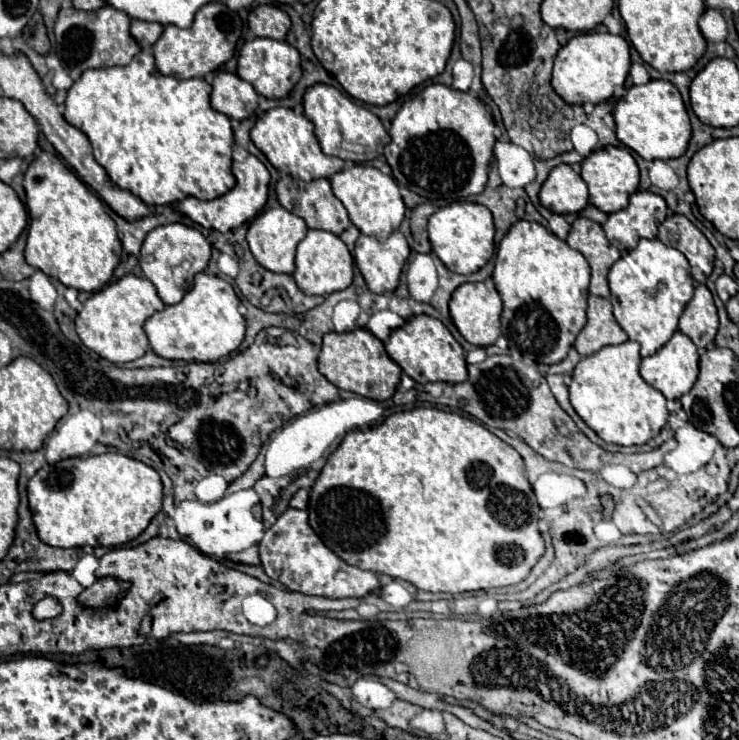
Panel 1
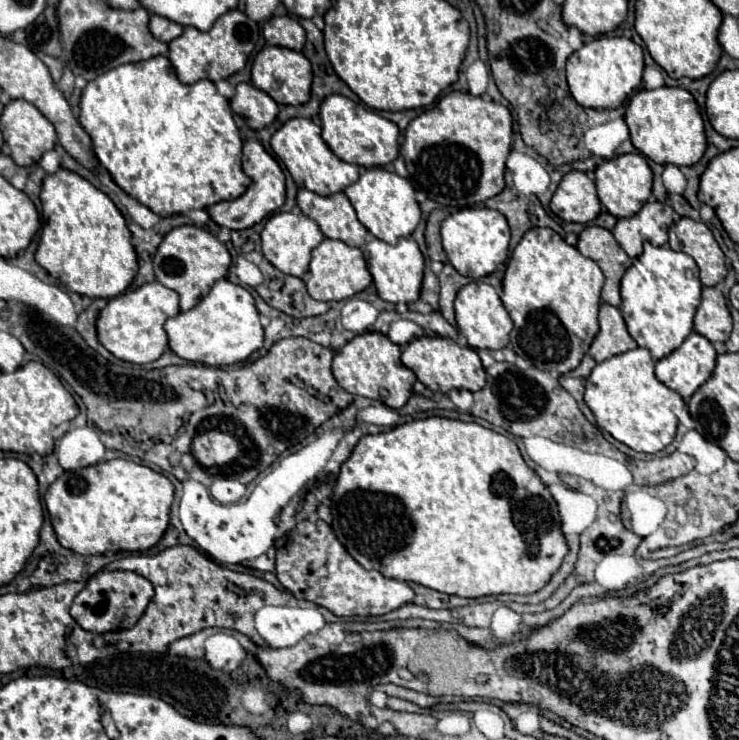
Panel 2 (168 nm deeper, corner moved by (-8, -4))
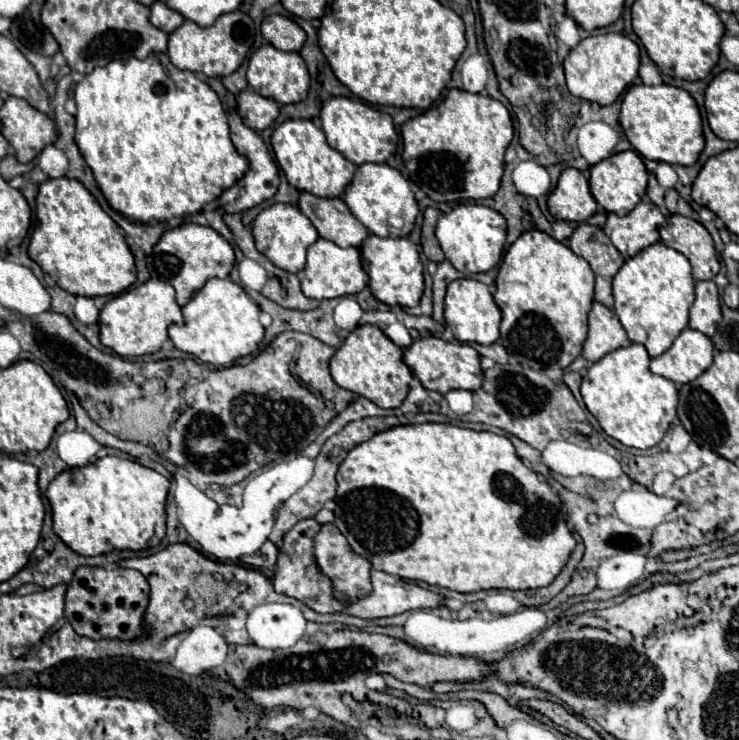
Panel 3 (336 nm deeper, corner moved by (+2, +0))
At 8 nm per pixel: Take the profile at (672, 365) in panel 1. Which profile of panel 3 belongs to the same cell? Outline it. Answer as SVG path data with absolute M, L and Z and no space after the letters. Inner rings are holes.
M686 327L668 351L652 359L650 371L674 381L676 385L684 385L704 373L710 367L712 357L714 345L710 337Z

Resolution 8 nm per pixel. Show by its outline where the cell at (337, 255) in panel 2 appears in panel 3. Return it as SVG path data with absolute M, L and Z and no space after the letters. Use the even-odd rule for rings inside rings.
M318 239L308 247L306 267L300 277L302 277L300 281L302 293L312 299L334 299L334 297L354 295L368 285L368 275L362 269L362 261L360 261L360 249L358 247L342 249L328 239Z

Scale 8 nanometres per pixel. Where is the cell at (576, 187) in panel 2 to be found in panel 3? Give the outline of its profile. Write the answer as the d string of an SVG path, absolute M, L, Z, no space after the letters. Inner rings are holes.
M564 169L556 187L548 195L548 211L558 221L582 223L596 213L596 201L588 189L588 179L578 169Z

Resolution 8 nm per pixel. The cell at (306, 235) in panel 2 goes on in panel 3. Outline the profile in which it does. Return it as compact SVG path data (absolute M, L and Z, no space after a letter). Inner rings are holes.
M274 203L266 207L254 221L254 241L256 249L266 255L276 267L288 271L288 273L298 273L306 265L306 249L318 239L316 227L310 223L306 215L296 205L286 205L286 203Z

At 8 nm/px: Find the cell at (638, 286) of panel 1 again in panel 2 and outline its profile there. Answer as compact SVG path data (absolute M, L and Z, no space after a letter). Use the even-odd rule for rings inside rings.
M644 243L644 253L634 259L632 267L622 277L620 293L620 311L628 325L628 333L640 347L652 353L654 361L660 361L678 349L692 333L692 319L702 293L698 265L690 255L672 251L668 245L652 247Z

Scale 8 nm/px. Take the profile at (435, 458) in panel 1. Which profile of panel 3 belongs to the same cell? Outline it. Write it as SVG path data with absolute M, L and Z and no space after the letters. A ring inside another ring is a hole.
M416 423L416 425L400 425L386 431L376 433L368 441L358 443L348 451L346 459L338 467L336 475L336 509L334 509L334 525L346 537L352 553L364 557L372 563L374 569L402 577L412 581L424 581L428 585L446 587L458 593L474 593L482 589L538 589L552 583L552 579L560 573L560 567L568 561L576 541L566 527L566 517L562 515L562 501L558 495L552 495L552 489L546 481L542 481L532 469L528 469L522 459L516 455L514 445L508 437L488 433L488 431L472 431L466 427L458 427L452 423Z

